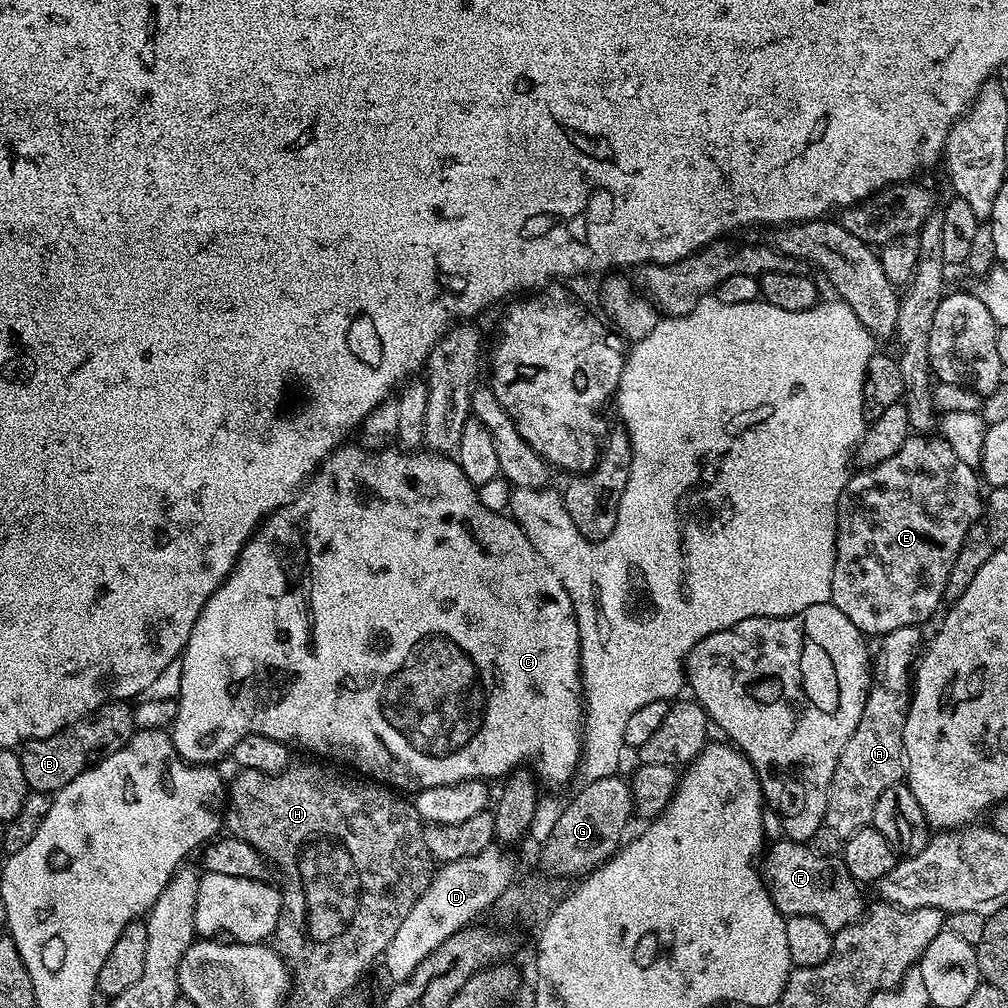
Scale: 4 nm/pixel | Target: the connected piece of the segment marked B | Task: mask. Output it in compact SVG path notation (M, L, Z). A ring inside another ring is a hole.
M109 702L95 708L89 716L58 730L58 734L50 734L41 740L25 740L18 755L29 789L47 794L61 792L67 784L74 782L74 778L78 778L78 774L125 748L133 731L132 708L124 702Z

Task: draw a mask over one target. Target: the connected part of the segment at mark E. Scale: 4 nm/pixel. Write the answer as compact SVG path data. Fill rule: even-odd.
M912 434L906 442L902 442L902 450L894 454L894 458L886 458L886 462L873 464L860 470L860 473L849 475L848 484L842 490L836 507L836 561L834 562L834 574L832 575L832 603L865 637L875 638L886 634L890 630L898 630L898 626L910 626L911 624L923 625L923 620L928 620L936 612L940 599L945 599L948 591L948 579L950 570L960 553L960 547L968 531L982 516L982 492L980 496L981 477L977 469L966 466L954 450L939 435Z

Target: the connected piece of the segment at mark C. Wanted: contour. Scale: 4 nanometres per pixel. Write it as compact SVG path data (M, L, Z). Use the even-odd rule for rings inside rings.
M388 448L385 452L376 452L373 456L362 456L358 452L344 452L337 450L308 477L306 483L297 491L288 503L269 512L264 517L259 528L252 533L252 537L244 543L240 557L232 572L216 588L215 594L204 604L200 616L196 619L194 630L188 639L188 645L178 661L180 668L180 696L176 716L170 725L170 735L178 754L189 764L215 765L215 760L220 760L231 753L232 747L244 736L265 736L282 740L289 745L301 744L308 752L317 752L320 756L329 756L332 760L341 760L352 768L357 768L357 773L371 778L376 782L391 782L393 785L401 784L404 788L419 790L422 788L441 788L447 784L457 784L463 780L491 781L491 776L503 778L509 772L529 764L531 771L537 777L541 776L548 784L564 784L571 776L577 773L580 762L580 741L582 739L582 689L580 686L579 669L579 640L577 638L576 615L572 612L570 596L558 582L554 570L546 566L542 554L534 550L530 538L522 530L520 524L512 519L511 515L501 512L491 512L482 505L477 498L477 489L462 474L459 464L455 459L445 458L440 454L433 454L428 450L397 450Z

